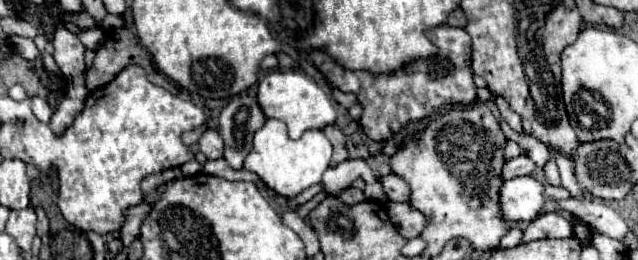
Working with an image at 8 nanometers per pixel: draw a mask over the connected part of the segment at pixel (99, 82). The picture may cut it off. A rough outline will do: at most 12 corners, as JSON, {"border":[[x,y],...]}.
{"border":[[109,32],[87,72],[87,88],[107,86],[127,66],[141,66],[147,78],[171,92],[177,84],[163,76],[149,52],[125,36]]}

